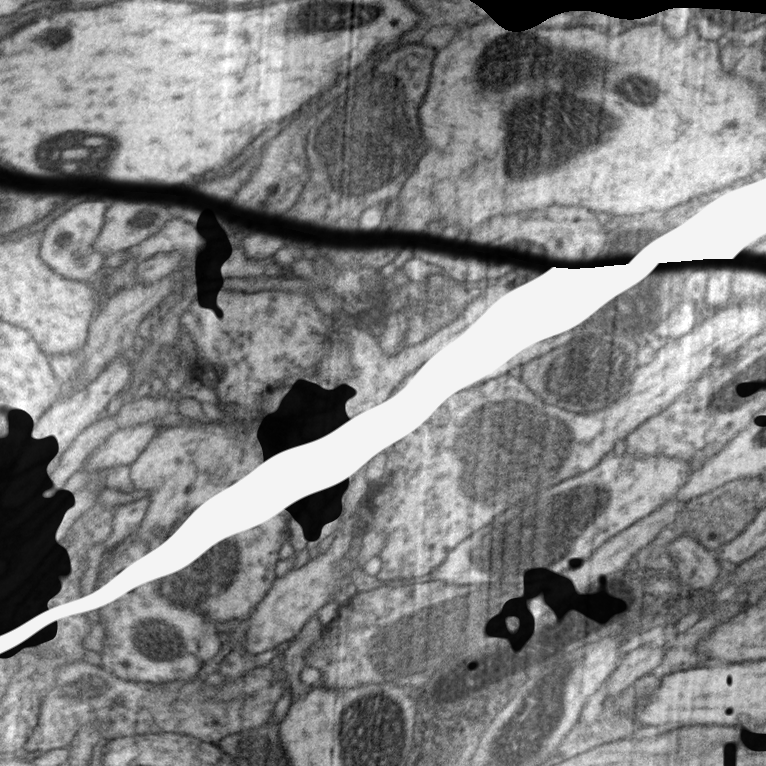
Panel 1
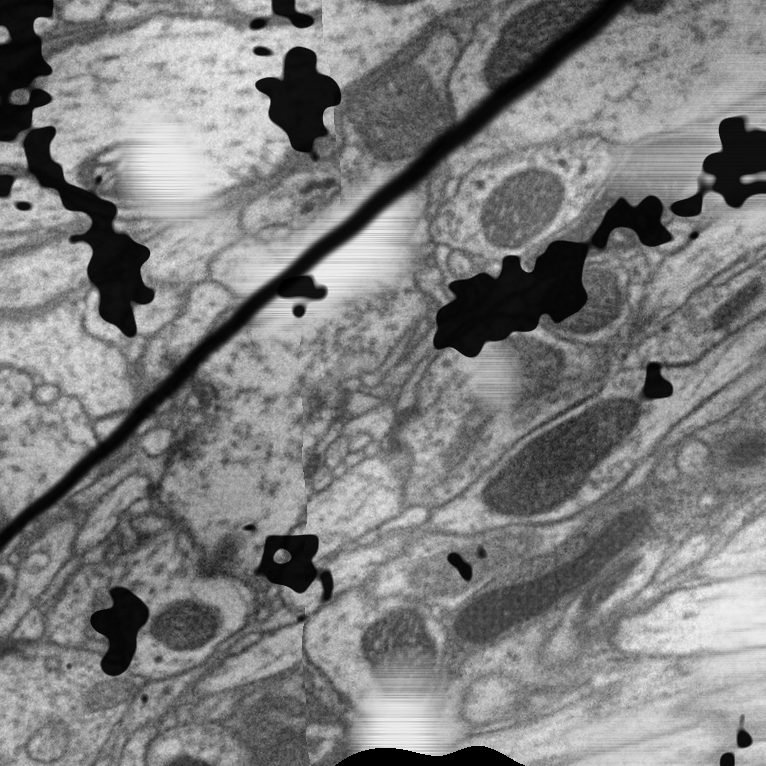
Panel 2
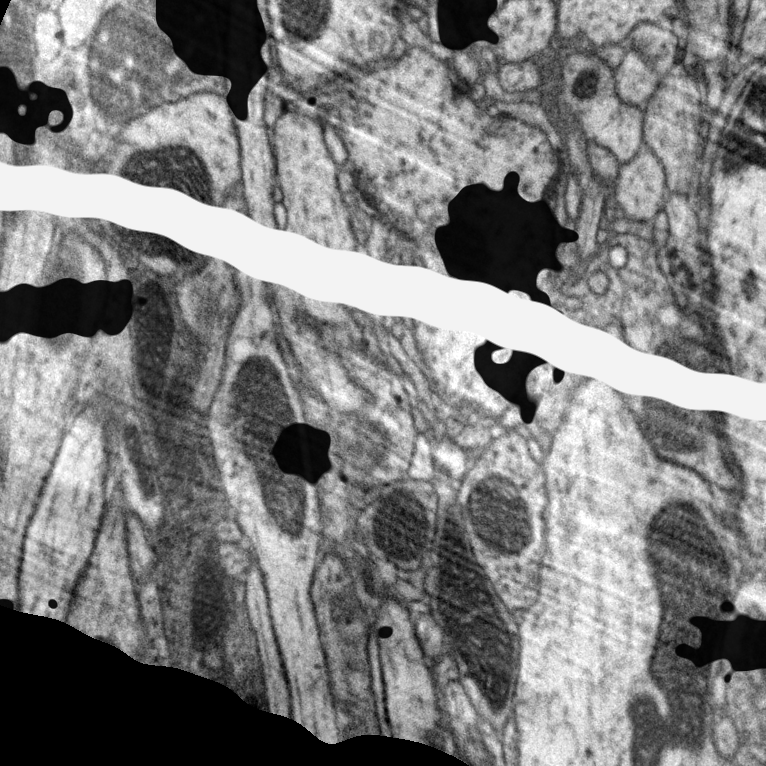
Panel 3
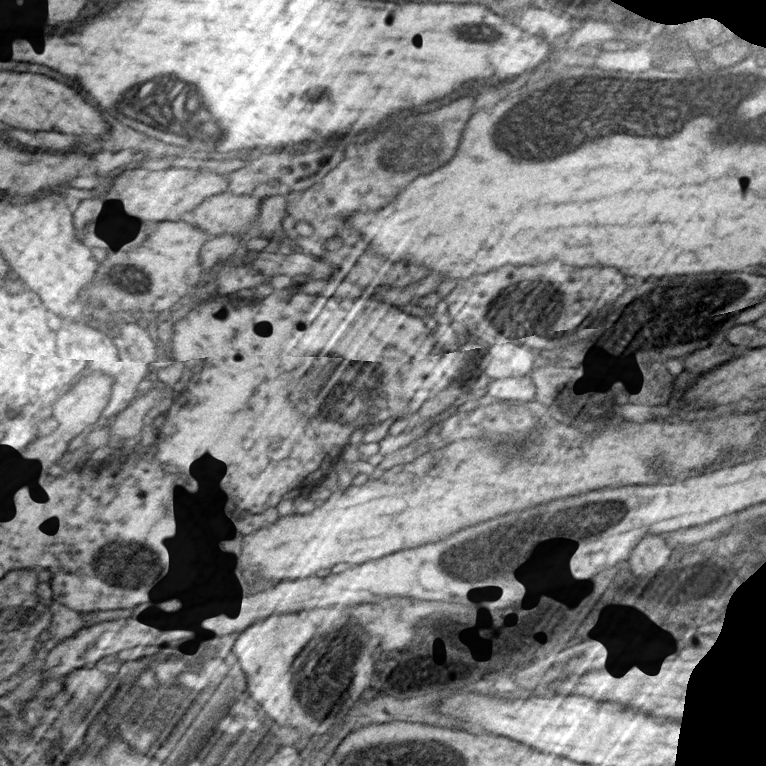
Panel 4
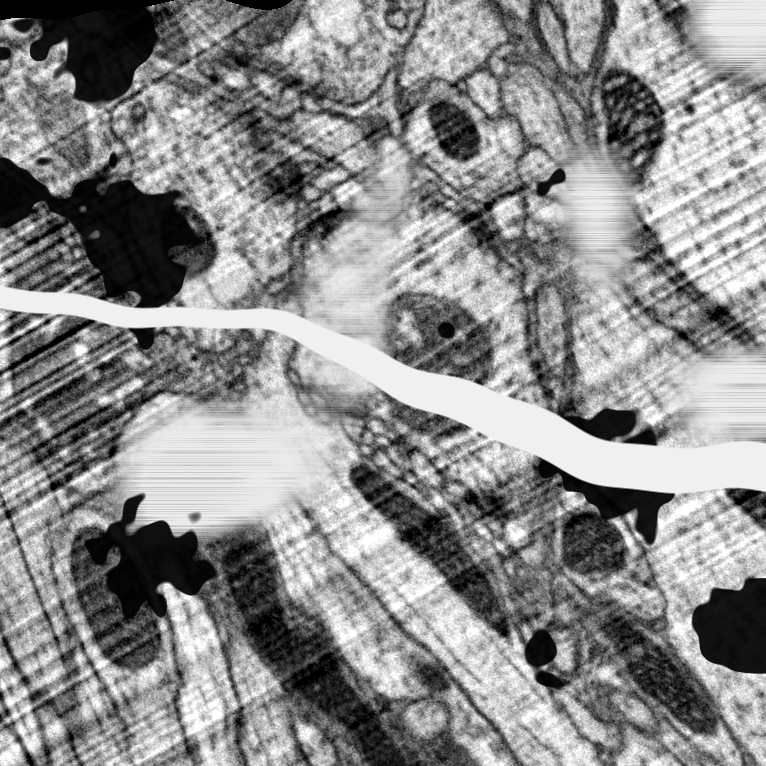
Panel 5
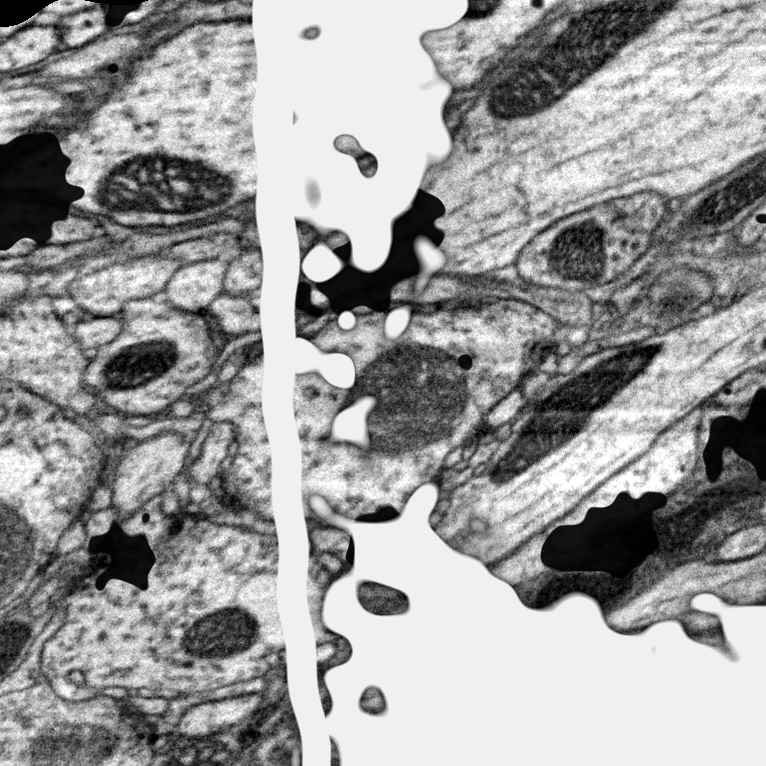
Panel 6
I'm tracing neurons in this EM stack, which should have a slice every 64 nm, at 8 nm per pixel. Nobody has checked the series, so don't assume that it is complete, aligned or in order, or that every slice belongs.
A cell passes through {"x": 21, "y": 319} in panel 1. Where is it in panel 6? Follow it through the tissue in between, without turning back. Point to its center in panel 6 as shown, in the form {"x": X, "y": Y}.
{"x": 31, "y": 344}

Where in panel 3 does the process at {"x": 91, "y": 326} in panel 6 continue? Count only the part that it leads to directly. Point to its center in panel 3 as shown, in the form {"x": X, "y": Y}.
{"x": 635, "y": 82}

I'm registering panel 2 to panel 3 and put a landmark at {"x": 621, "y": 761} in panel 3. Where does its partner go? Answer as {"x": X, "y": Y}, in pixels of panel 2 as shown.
{"x": 709, "y": 0}

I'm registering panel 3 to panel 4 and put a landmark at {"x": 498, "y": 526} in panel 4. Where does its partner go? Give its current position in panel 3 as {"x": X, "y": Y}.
{"x": 290, "y": 416}

